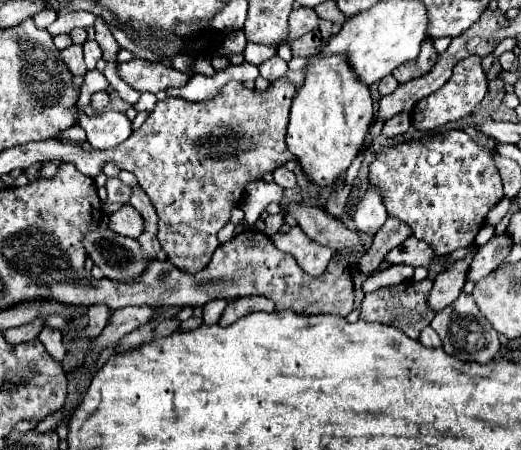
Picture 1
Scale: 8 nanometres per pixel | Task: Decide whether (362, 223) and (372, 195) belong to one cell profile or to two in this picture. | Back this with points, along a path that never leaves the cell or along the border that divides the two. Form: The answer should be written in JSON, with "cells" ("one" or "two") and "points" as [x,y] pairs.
{"cells":"one","points":[[368,209]]}

